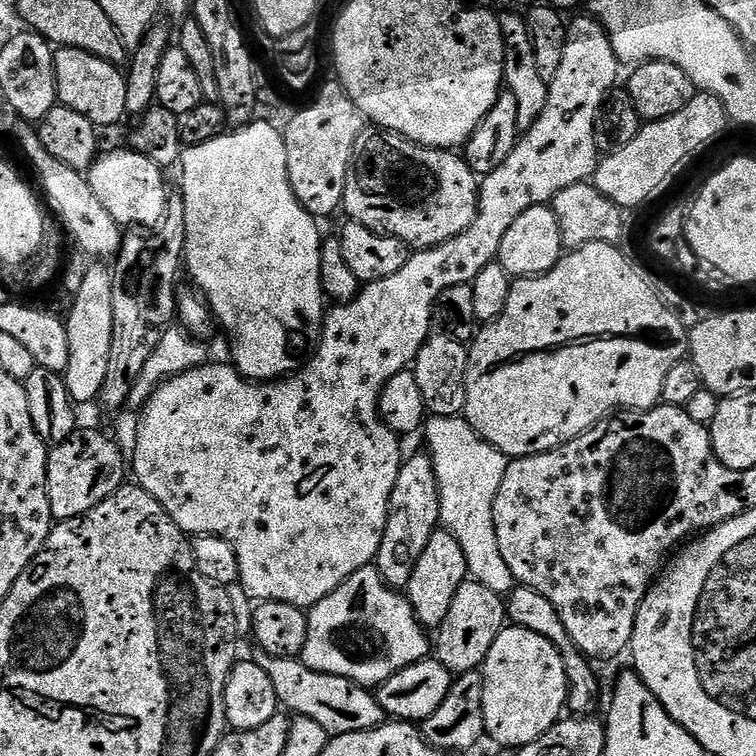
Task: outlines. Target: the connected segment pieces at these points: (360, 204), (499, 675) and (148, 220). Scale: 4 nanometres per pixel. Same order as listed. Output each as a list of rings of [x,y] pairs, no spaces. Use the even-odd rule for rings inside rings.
[[[366,130],[356,139],[354,154],[352,155],[352,165],[348,167],[348,181],[344,187],[344,202],[342,205],[343,215],[348,215],[347,219],[349,221],[366,226],[375,232],[380,232],[384,236],[398,238],[402,242],[406,242],[409,248],[419,250],[421,248],[433,248],[465,232],[470,226],[470,222],[474,222],[479,205],[480,180],[472,173],[470,166],[464,161],[463,155],[442,148],[427,148],[421,144],[410,142],[405,136],[399,136],[396,132],[386,132],[383,130]]]
[[[506,626],[490,646],[482,669],[482,714],[487,739],[501,749],[519,750],[542,738],[565,715],[568,680],[560,652],[542,634]]]
[[[128,146],[116,148],[113,152],[104,150],[97,155],[95,162],[88,167],[86,175],[90,182],[90,190],[94,190],[98,202],[102,202],[102,206],[106,206],[110,218],[114,218],[121,226],[137,224],[140,227],[137,229],[152,230],[163,221],[164,213],[168,211],[170,189],[168,189],[167,182],[164,181],[165,169],[159,168],[154,162],[150,162],[150,158],[132,151],[131,147]]]

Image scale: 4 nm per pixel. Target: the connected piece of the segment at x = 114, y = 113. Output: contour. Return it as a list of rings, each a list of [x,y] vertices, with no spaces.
[[[81,48],[55,49],[56,81],[58,82],[58,100],[78,114],[86,114],[90,122],[101,129],[116,124],[126,116],[126,76],[117,65],[106,62]]]

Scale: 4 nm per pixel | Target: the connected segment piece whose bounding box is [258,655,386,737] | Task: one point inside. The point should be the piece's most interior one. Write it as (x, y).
(340, 706)

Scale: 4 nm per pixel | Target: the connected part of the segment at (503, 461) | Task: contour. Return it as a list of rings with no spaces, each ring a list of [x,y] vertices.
[[[463,415],[432,416],[422,429],[423,436],[438,478],[441,525],[458,538],[458,546],[462,546],[466,554],[471,579],[482,582],[495,593],[509,595],[516,583],[503,561],[498,534],[494,534],[494,498],[498,498],[498,486],[502,486],[502,478],[506,478],[509,457],[480,439]]]

